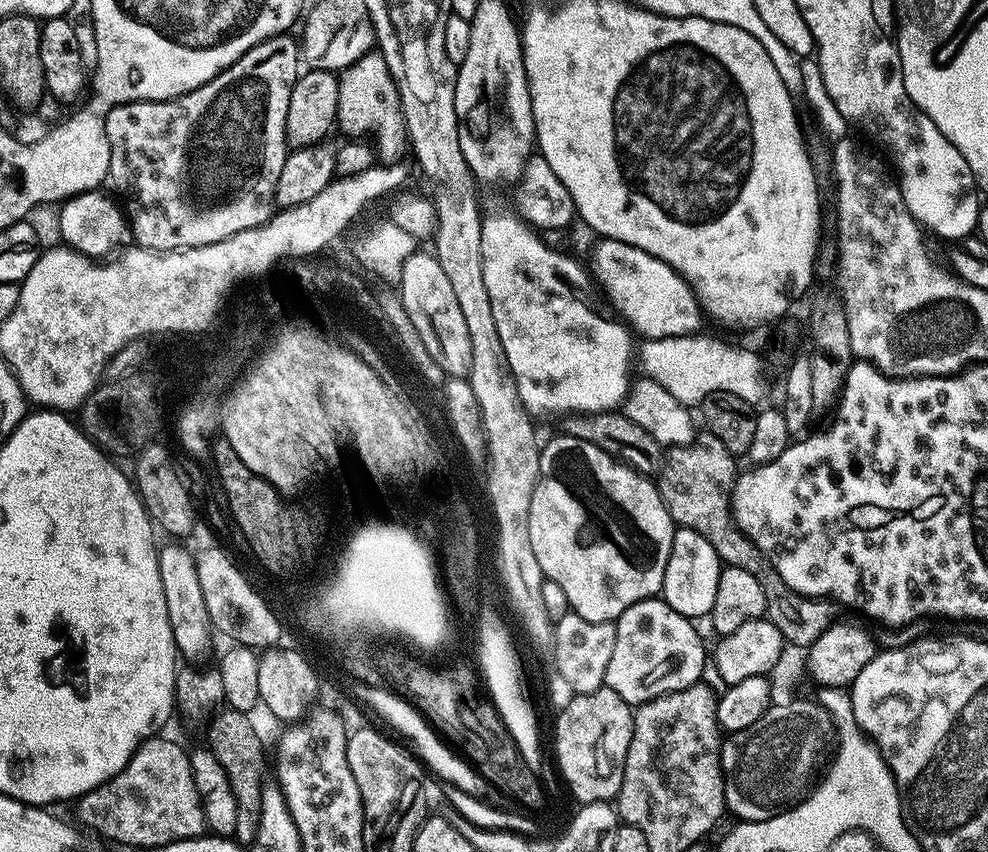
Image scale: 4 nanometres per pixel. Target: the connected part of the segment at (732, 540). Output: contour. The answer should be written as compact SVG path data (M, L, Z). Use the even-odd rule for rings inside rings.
M711 434L705 435L705 440L702 440L684 444L680 448L668 448L663 457L658 473L658 487L660 497L672 515L672 522L702 534L702 538L714 546L718 558L727 567L754 574L766 594L767 619L778 626L789 645L801 646L801 649L806 650L835 621L832 620L836 616L835 605L831 601L813 599L790 590L790 586L782 582L782 578L765 560L758 546L754 546L754 542L750 542L750 538L746 538L736 527L736 521L732 518L730 493L738 475L737 457L730 455L726 446L722 446L722 442L715 440Z

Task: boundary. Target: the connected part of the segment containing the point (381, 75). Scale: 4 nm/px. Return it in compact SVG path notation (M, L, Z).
M371 50L358 58L348 68L339 73L338 79L338 104L335 123L338 128L345 132L348 138L368 138L372 136L371 143L374 145L374 152L385 165L395 164L403 161L404 151L407 153L410 148L409 131L410 124L404 121L404 108L400 105L401 89L398 87L398 80L392 77L393 69L386 62L386 58L379 51Z

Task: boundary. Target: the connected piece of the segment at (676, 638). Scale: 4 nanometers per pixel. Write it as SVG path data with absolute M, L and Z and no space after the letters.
M662 598L639 600L634 606L630 606L615 621L616 637L614 638L614 654L610 658L610 666L606 666L605 685L618 698L622 698L627 704L639 706L653 700L656 696L665 696L668 692L677 692L683 688L689 688L691 684L701 683L704 672L704 644L696 633L696 628L691 619L678 614Z

